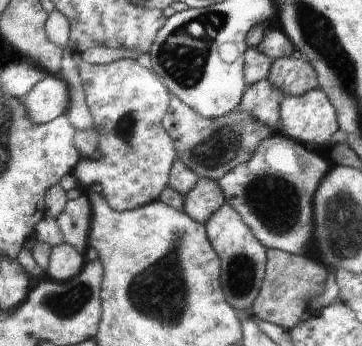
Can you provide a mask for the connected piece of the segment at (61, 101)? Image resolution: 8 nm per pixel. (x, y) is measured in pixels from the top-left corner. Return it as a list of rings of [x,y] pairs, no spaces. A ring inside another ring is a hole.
[[[47,75],[21,98],[35,123],[58,120],[69,110],[69,84],[58,75]]]

